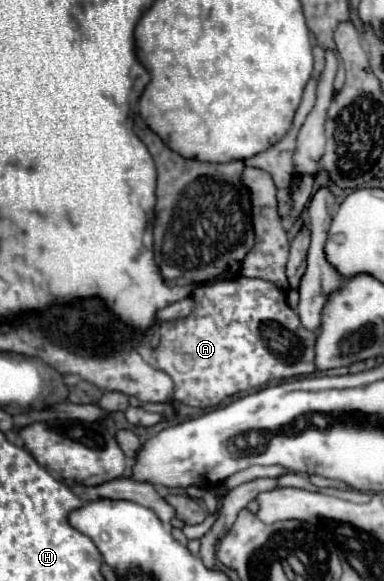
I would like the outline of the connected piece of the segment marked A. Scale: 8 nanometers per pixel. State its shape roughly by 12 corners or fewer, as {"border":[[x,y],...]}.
{"border":[[235,277],[161,323],[149,365],[215,407],[315,371],[285,293]]}

